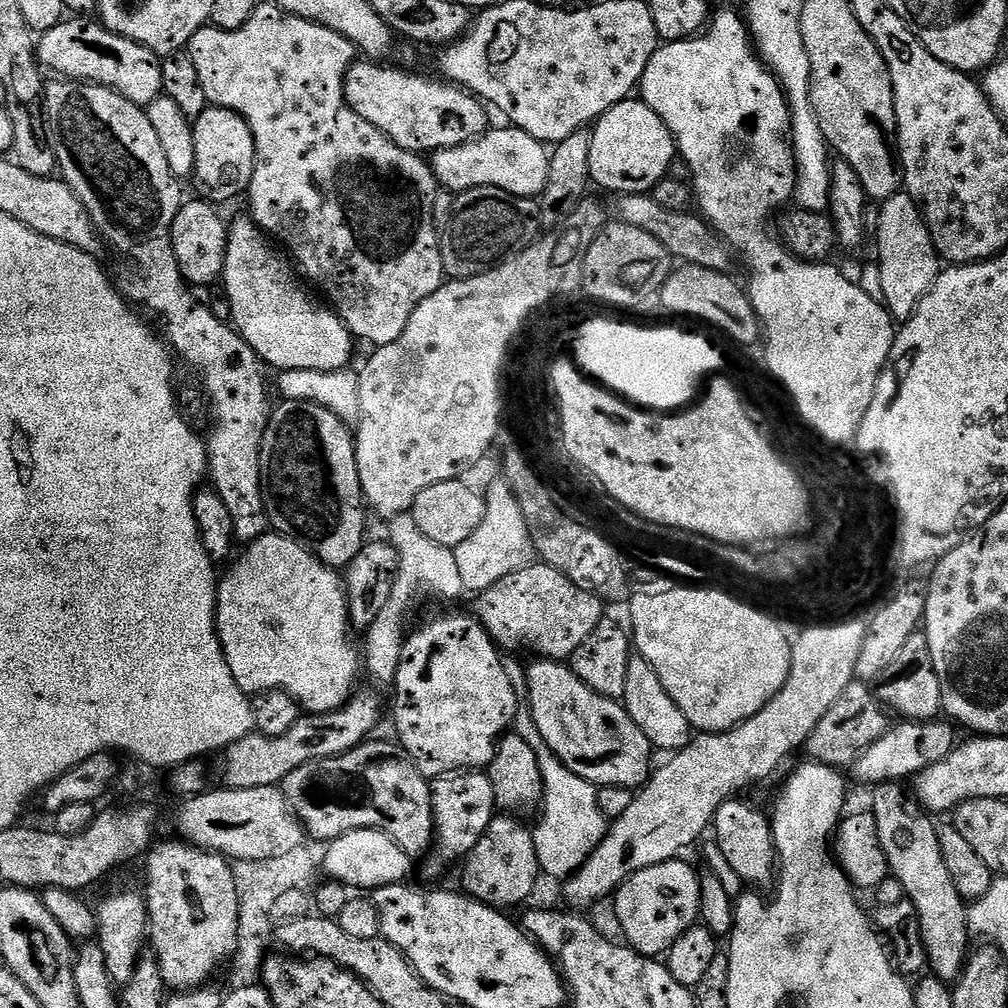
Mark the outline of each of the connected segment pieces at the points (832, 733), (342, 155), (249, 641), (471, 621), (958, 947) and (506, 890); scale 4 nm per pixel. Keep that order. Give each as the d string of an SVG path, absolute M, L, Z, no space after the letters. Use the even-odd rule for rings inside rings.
M853 682L846 686L846 690L826 710L813 730L807 736L806 748L813 761L818 764L828 764L831 768L844 770L844 767L855 765L858 757L878 738L884 736L884 731L890 726L890 716L883 704L880 703L877 693L872 692L867 683Z
M260 2L257 3L254 14L250 16L250 22L246 22L246 26L242 26L239 30L202 27L198 30L198 34L194 34L194 38L190 38L186 51L190 58L194 58L194 66L198 70L202 90L206 94L209 105L234 110L248 123L254 134L256 169L246 193L248 208L252 211L249 212L251 219L255 220L256 225L265 234L279 241L285 249L292 248L290 256L298 265L299 271L303 275L305 272L328 295L327 303L357 341L365 340L376 348L394 342L394 338L399 338L402 330L406 330L406 322L410 322L410 314L414 314L414 310L418 310L418 306L426 302L426 298L430 298L430 294L434 294L434 290L438 290L446 280L440 253L442 236L441 233L436 233L438 221L434 214L434 198L438 185L429 161L423 155L407 152L394 142L390 142L390 138L386 138L382 130L370 126L366 118L358 118L358 114L354 114L354 110L348 104L344 97L344 79L349 66L357 59L358 49L342 34L318 22L310 22L306 18L298 18L294 14L283 12L281 8L270 2Z
M271 530L259 536L258 539L253 540L243 551L244 553L240 556L240 565L237 568L230 569L225 576L223 573L219 577L216 589L216 633L220 639L222 650L226 654L226 662L230 666L230 674L234 674L234 682L238 682L241 690L249 694L274 690L275 688L282 690L286 694L290 694L290 698L294 698L301 709L308 714L332 712L352 695L357 687L356 675L362 672L362 652L358 647L357 641L356 644L352 641L351 634L353 635L353 633L350 631L348 623L348 596L344 592L344 582L341 573L337 569L322 563L303 544L290 539L289 536L282 536L280 533Z
M452 612L449 616L436 616L429 624L424 624L416 633L409 635L404 641L402 650L402 662L396 671L396 705L392 712L396 715L396 736L401 749L414 762L414 766L423 776L435 778L442 774L451 772L463 772L465 770L484 770L492 763L496 753L496 745L499 744L501 736L505 735L513 727L516 718L516 708L522 703L521 697L514 694L514 686L510 686L510 677L506 675L505 657L501 649L490 638L490 634L484 629L483 624L476 619L475 615L464 612Z
M889 782L871 789L870 811L878 826L878 842L882 842L889 873L902 882L906 899L912 903L914 910L918 910L931 975L937 980L955 982L960 979L960 971L970 955L969 905L958 894L954 881L946 871L942 846L938 846L937 821L932 821L935 819L928 809L904 787L903 783Z
M497 814L492 817L490 826L482 834L482 838L468 853L464 864L463 891L481 900L491 908L509 910L524 904L532 896L536 883L542 880L536 843L532 837L533 829L528 828L519 816Z

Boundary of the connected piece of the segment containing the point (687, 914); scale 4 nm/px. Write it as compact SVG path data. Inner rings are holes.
M684 858L638 870L614 893L616 920L624 931L627 947L644 956L660 958L700 918L700 877Z

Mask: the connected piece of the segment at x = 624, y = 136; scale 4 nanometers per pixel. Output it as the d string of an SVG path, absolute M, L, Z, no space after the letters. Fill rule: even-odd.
M629 98L613 106L595 121L591 134L591 183L615 194L651 193L657 182L668 175L671 159L678 155L672 131L640 98Z

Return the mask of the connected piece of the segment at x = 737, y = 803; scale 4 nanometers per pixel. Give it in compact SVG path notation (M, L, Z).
M733 798L722 802L718 806L716 817L711 820L711 831L716 831L714 842L718 850L722 850L726 862L730 862L731 868L738 874L738 878L744 880L745 885L756 890L771 889L778 876L778 857L776 855L776 843L772 837L772 821L769 813L760 808L755 808L744 798Z

